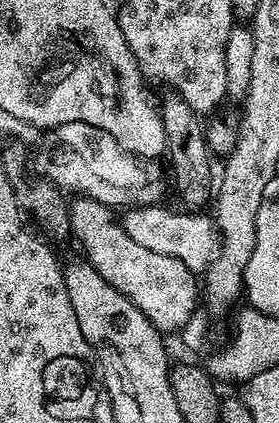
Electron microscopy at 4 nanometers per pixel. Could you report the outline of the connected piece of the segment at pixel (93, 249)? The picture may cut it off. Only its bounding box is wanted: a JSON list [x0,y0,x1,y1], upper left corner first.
[69,197,200,332]

